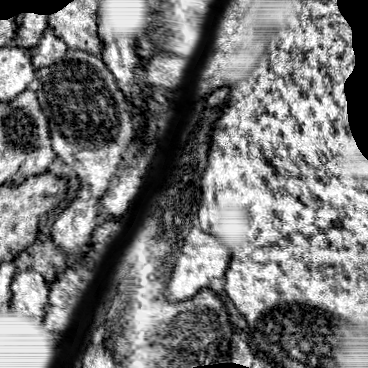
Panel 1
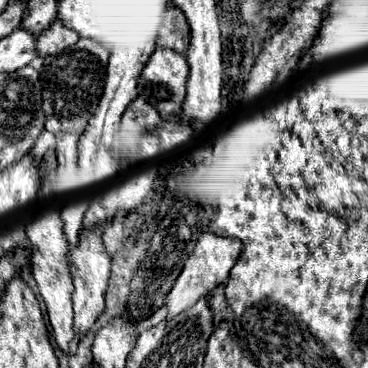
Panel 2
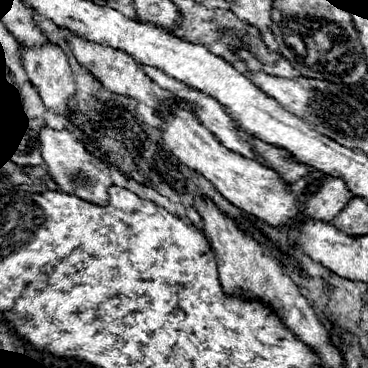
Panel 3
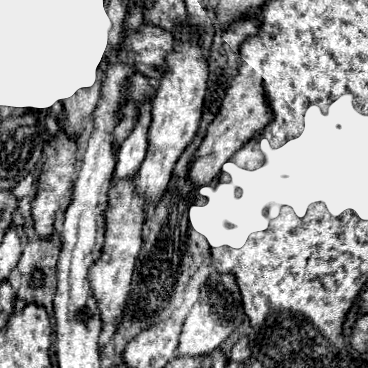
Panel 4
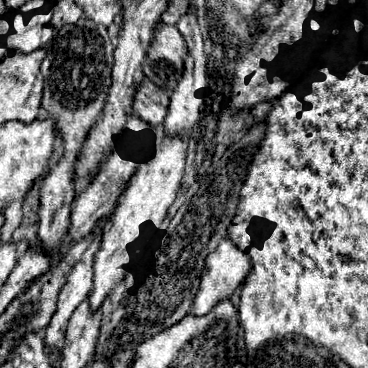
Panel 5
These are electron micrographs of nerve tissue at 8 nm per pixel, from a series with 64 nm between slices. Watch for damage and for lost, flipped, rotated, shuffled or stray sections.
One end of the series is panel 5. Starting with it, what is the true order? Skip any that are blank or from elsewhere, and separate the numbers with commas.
5, 1, 2, 3, 4

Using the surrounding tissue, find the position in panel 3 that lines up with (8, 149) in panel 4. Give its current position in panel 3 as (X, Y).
(303, 33)

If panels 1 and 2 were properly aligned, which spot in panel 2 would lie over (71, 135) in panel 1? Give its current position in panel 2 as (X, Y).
(57, 106)

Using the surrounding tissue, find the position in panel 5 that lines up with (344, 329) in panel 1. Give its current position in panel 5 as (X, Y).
(335, 360)

